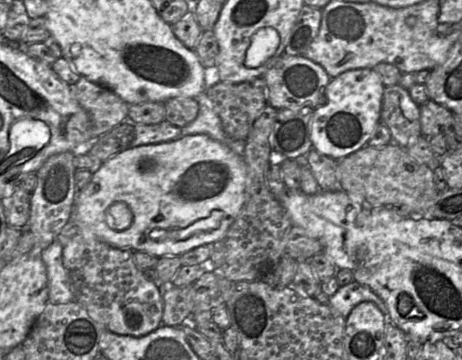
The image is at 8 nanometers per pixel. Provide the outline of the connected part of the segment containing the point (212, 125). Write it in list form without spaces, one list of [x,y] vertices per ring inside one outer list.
[[[204,91],[196,97],[199,112],[194,121],[182,127],[182,135],[205,134],[243,156],[245,141],[232,139],[224,132],[220,117],[216,114],[211,100]]]

